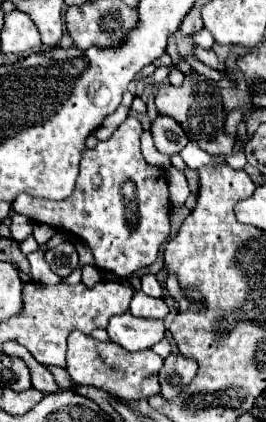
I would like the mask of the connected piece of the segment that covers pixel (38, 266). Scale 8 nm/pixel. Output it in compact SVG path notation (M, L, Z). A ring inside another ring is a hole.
M45 245L39 246L33 254L29 254L29 262L31 262L31 278L35 282L39 282L41 286L57 286L63 282L63 278L59 278L55 272L51 272L51 269L47 262L45 262L45 254L47 252Z

